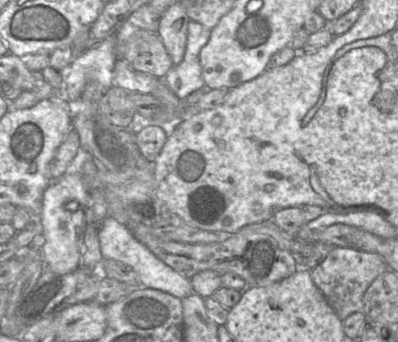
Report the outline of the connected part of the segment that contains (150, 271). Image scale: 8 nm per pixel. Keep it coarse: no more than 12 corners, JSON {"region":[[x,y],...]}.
{"region":[[117,220],[98,238],[103,259],[131,267],[140,286],[179,299],[189,278],[160,260]]}

